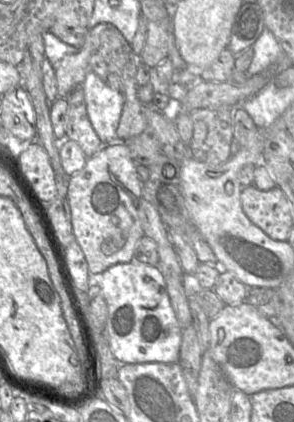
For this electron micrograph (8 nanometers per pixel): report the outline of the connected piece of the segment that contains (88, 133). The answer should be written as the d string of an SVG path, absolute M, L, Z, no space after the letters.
M75 87L66 100L65 136L77 142L85 156L90 158L107 144L102 144L90 123L82 87Z

